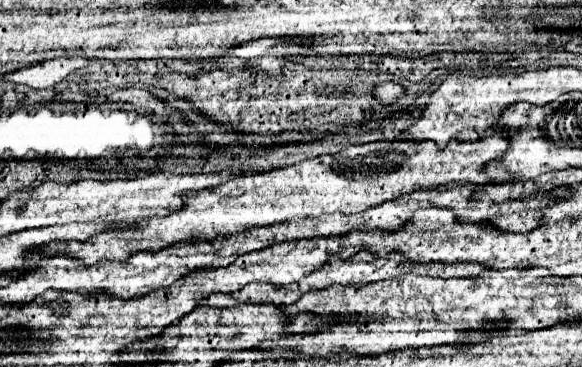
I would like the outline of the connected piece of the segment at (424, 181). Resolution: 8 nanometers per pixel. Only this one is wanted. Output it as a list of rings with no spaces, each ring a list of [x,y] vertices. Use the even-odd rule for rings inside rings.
[[[492,132],[490,136],[476,140],[476,142],[460,142],[452,140],[446,148],[438,148],[434,142],[424,140],[424,142],[372,142],[372,144],[362,144],[362,146],[348,146],[346,150],[334,154],[334,156],[318,156],[304,160],[296,166],[288,166],[282,170],[272,170],[264,174],[250,174],[250,176],[234,176],[228,182],[216,186],[216,188],[206,188],[198,192],[190,192],[186,196],[186,204],[182,210],[164,216],[164,218],[150,218],[150,220],[140,220],[136,224],[130,224],[130,228],[118,228],[114,232],[100,232],[98,236],[92,236],[90,240],[78,242],[78,240],[58,240],[58,244],[46,244],[42,252],[36,252],[40,256],[68,256],[68,258],[78,258],[86,266],[94,266],[100,260],[116,260],[116,262],[126,262],[128,256],[134,252],[142,250],[162,250],[168,248],[170,244],[186,242],[192,236],[208,236],[214,238],[216,234],[232,234],[232,232],[244,232],[246,228],[254,226],[268,226],[276,222],[286,222],[292,220],[294,216],[320,216],[320,214],[332,214],[332,212],[342,212],[342,214],[356,214],[364,212],[366,208],[378,206],[386,200],[396,200],[402,194],[410,194],[416,190],[426,190],[434,188],[452,180],[470,180],[474,184],[500,184],[500,182],[510,182],[514,178],[506,180],[490,180],[484,174],[484,168],[490,160],[500,160],[508,148],[510,132]]]

